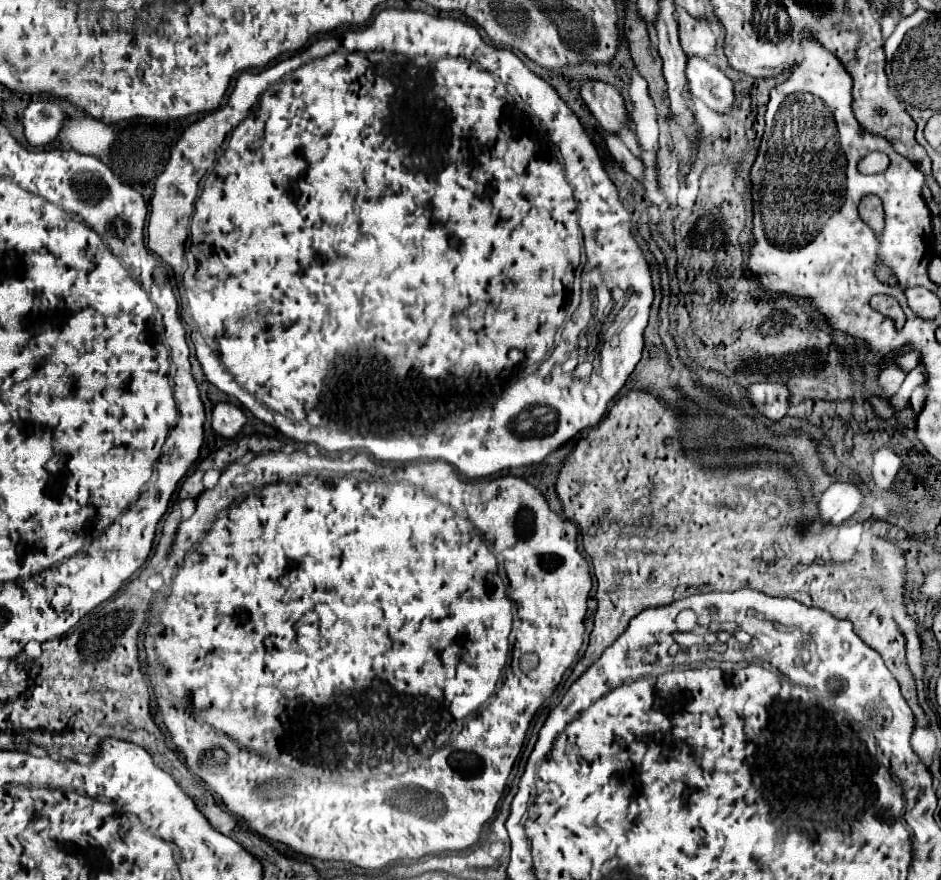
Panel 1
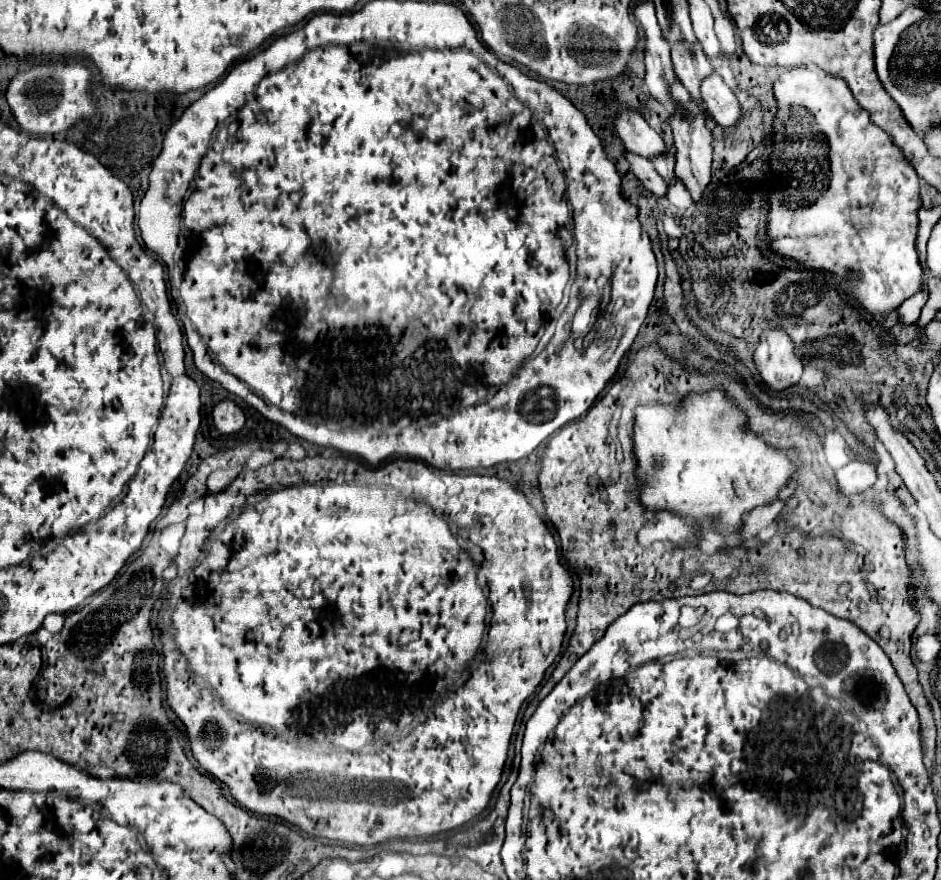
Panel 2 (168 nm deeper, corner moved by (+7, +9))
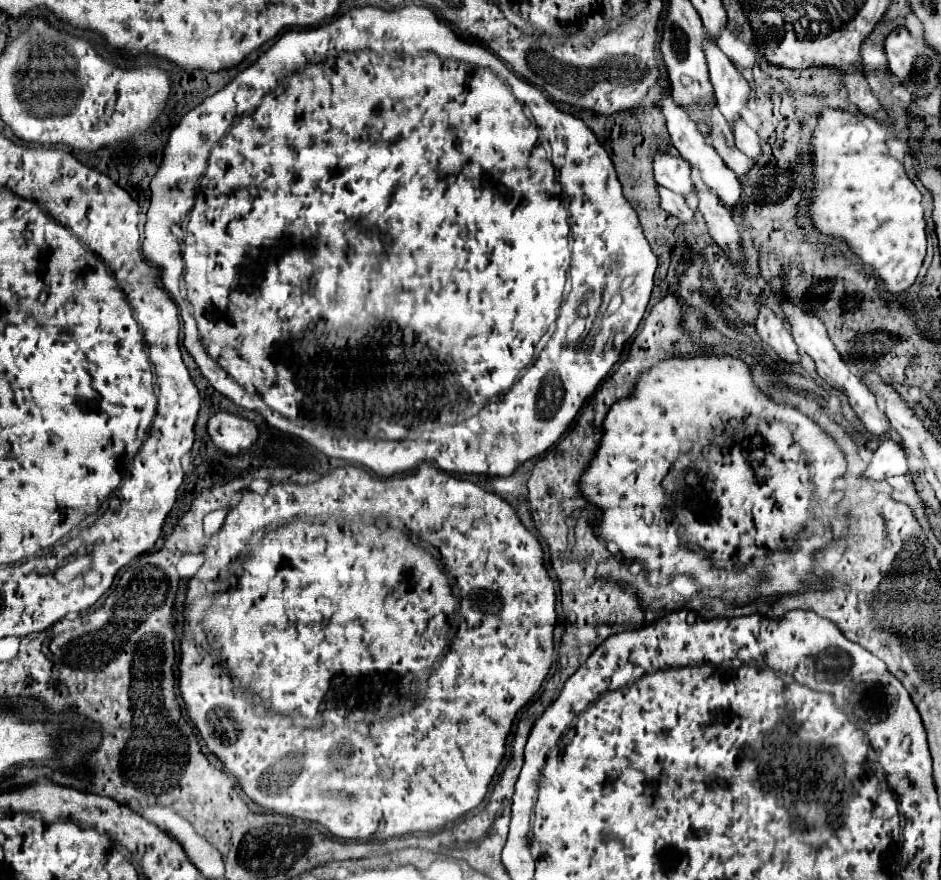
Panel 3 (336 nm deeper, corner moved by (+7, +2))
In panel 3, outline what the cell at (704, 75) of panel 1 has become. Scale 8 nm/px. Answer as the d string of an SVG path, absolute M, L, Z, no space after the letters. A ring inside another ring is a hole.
M738 116L736 120L732 120L730 124L732 132L734 132L734 138L736 138L736 146L750 158L756 158L758 152L760 152L760 146L758 146L758 134L748 126L748 122Z

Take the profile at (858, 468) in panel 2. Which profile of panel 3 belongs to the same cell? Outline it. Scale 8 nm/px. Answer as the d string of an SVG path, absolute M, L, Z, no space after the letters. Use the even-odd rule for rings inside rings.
M884 440L872 456L872 462L862 472L862 478L868 480L886 480L908 472L908 458L900 444L894 440Z

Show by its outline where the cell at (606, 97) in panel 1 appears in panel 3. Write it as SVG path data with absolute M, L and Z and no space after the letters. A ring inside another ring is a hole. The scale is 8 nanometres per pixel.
M664 150L654 152L652 160L654 178L658 184L664 184L672 192L688 194L694 192L694 184L690 180L690 164L684 158L676 158L672 154L666 154Z

